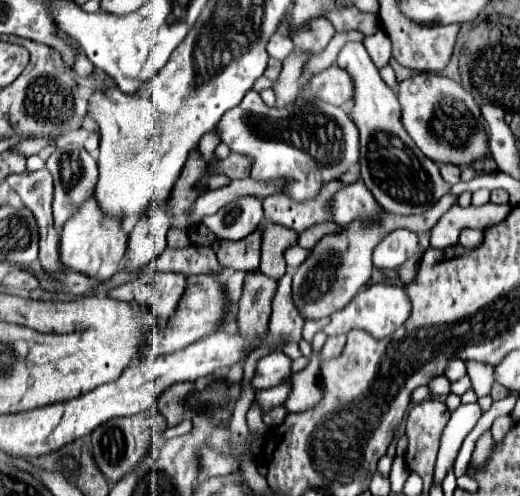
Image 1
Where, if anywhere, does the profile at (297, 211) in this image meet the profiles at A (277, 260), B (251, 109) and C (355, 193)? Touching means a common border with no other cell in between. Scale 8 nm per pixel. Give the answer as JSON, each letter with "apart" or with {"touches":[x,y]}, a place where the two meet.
{"A":{"touches":[282,225]},"B":{"touches":[308,200]},"C":{"touches":[330,202]}}

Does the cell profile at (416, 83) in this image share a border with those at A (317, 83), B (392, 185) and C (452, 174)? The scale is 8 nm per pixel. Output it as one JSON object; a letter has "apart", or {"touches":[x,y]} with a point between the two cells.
{"A":"apart","B":{"touches":[409,135]},"C":{"touches":[451,163]}}

